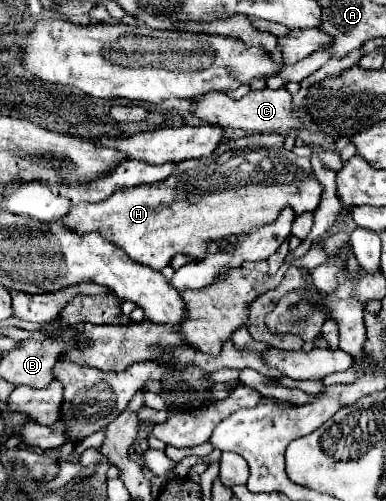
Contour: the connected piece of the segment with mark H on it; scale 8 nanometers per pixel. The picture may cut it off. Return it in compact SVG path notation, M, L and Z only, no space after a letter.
M277 132L227 140L211 156L175 164L175 172L159 184L123 188L123 192L113 192L99 204L77 204L61 222L67 224L71 232L99 232L105 240L111 240L111 244L123 248L135 262L141 262L153 270L163 270L177 254L205 258L209 238L251 232L273 222L283 206L291 206L295 214L315 210L319 206L321 186L313 174L311 162L285 150L283 140L285 138Z

